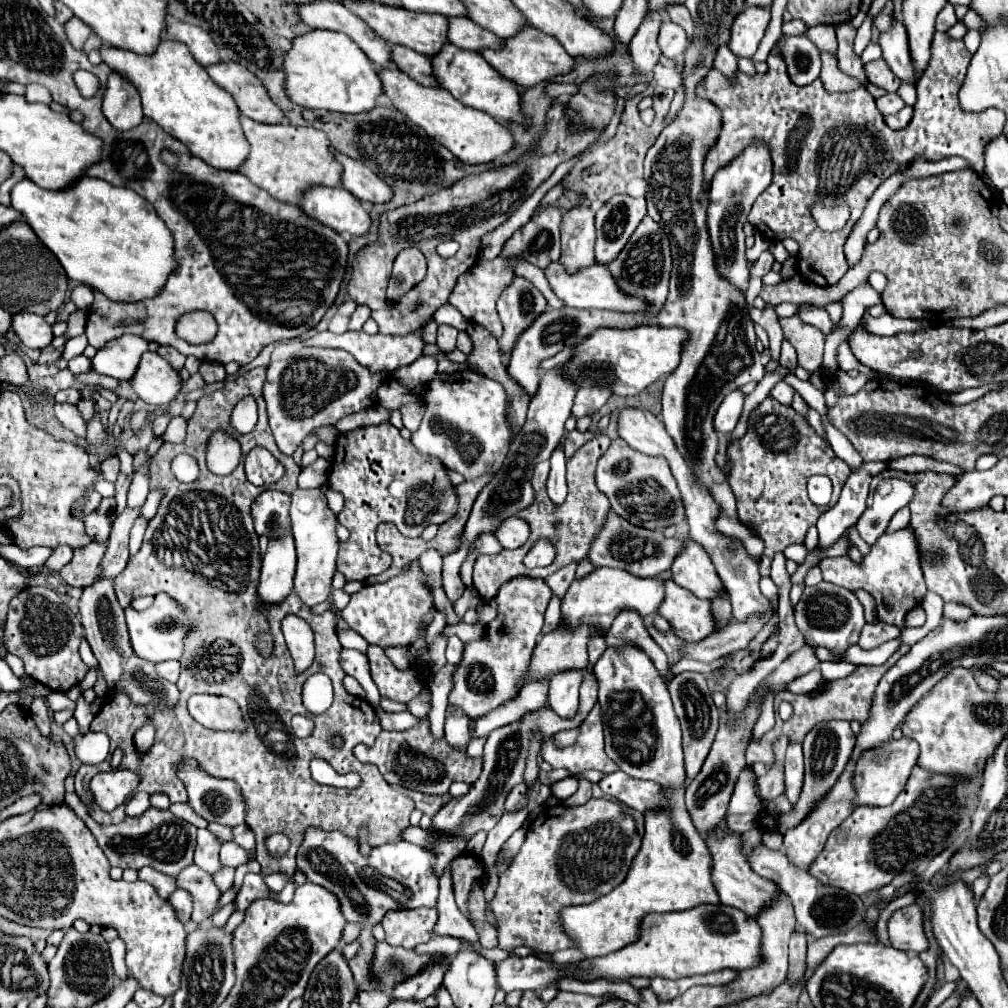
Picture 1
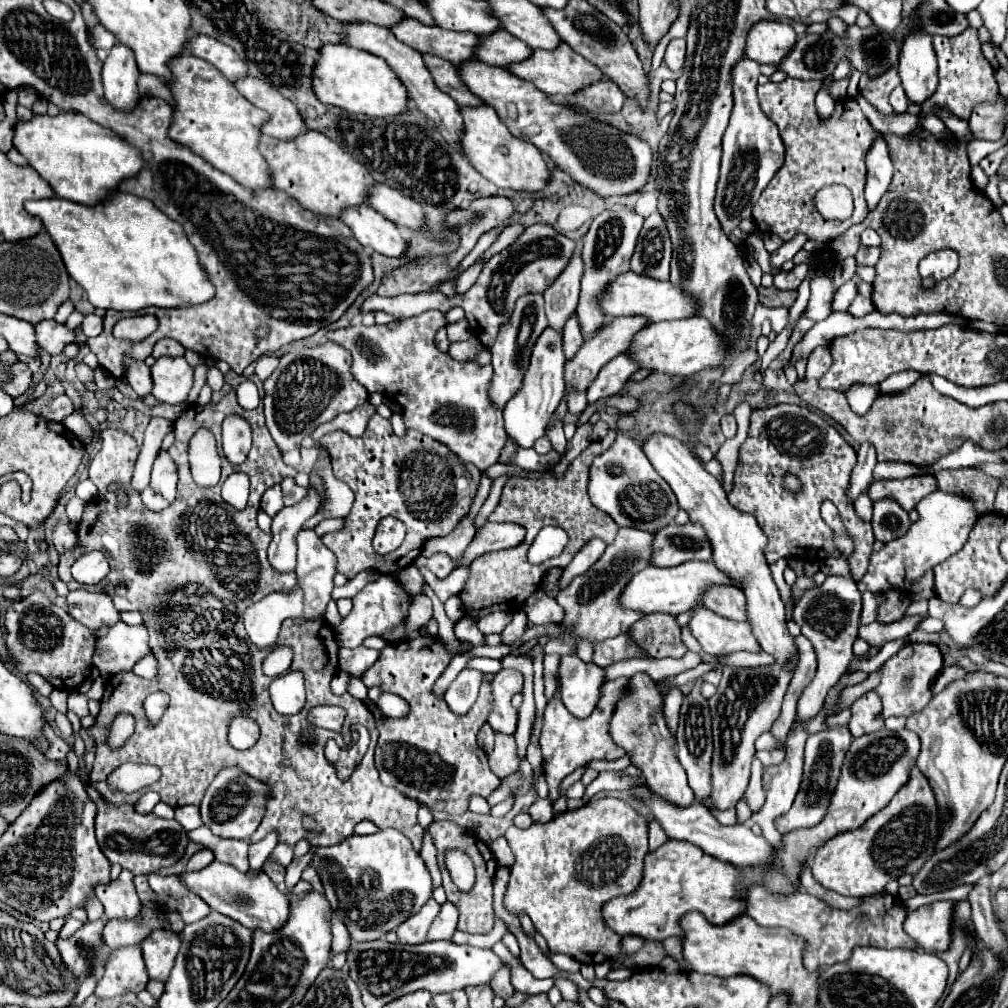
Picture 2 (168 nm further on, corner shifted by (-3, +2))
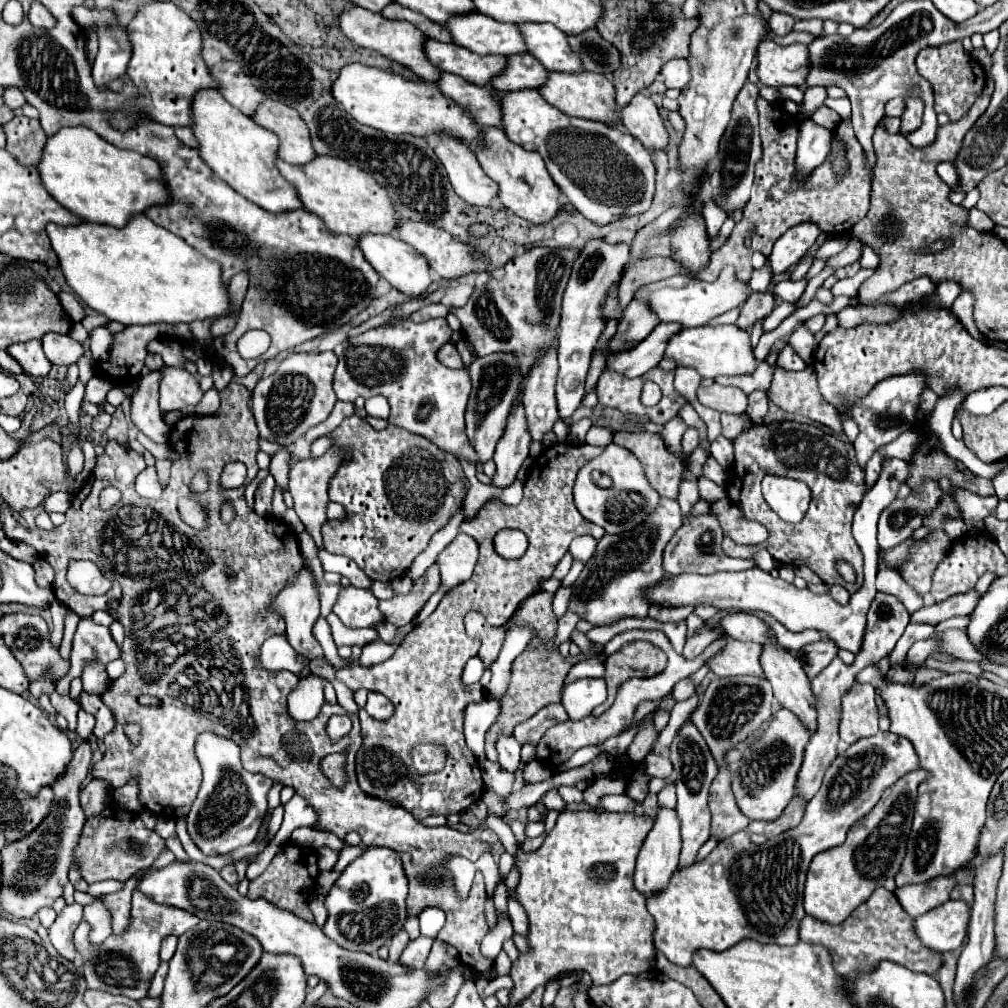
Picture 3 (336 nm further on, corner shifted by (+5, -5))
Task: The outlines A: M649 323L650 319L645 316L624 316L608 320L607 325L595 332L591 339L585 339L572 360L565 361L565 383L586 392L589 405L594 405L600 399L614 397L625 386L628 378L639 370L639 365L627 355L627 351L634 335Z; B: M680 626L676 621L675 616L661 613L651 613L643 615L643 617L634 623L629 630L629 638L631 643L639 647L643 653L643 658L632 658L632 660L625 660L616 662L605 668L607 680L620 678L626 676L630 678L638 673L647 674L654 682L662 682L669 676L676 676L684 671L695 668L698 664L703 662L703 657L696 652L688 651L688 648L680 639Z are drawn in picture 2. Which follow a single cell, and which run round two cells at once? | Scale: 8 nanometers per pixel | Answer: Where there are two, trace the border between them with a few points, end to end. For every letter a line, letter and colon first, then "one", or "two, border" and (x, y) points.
A: two, border (626, 353), (619, 353), (610, 359), (597, 372), (585, 391)
B: two, border (688, 651), (679, 658), (644, 656)

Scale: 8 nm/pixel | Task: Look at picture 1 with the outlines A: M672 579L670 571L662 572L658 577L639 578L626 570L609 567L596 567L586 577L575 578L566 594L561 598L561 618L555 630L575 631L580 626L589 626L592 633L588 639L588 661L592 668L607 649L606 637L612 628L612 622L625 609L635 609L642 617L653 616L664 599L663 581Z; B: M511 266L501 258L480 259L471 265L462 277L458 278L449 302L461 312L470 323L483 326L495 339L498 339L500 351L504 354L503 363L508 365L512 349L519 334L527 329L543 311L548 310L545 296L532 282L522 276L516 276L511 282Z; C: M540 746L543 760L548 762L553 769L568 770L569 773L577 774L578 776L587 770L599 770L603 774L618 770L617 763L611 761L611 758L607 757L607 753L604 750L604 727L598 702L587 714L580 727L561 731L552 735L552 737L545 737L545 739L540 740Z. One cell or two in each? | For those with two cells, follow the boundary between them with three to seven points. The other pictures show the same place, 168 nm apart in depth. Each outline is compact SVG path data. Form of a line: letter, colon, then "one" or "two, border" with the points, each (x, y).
A: one
B: two, border (511, 282), (501, 292), (495, 303), (499, 321), (503, 328), (498, 338)
C: two, border (580, 727), (578, 735), (570, 746), (559, 748), (551, 742), (552, 737)

